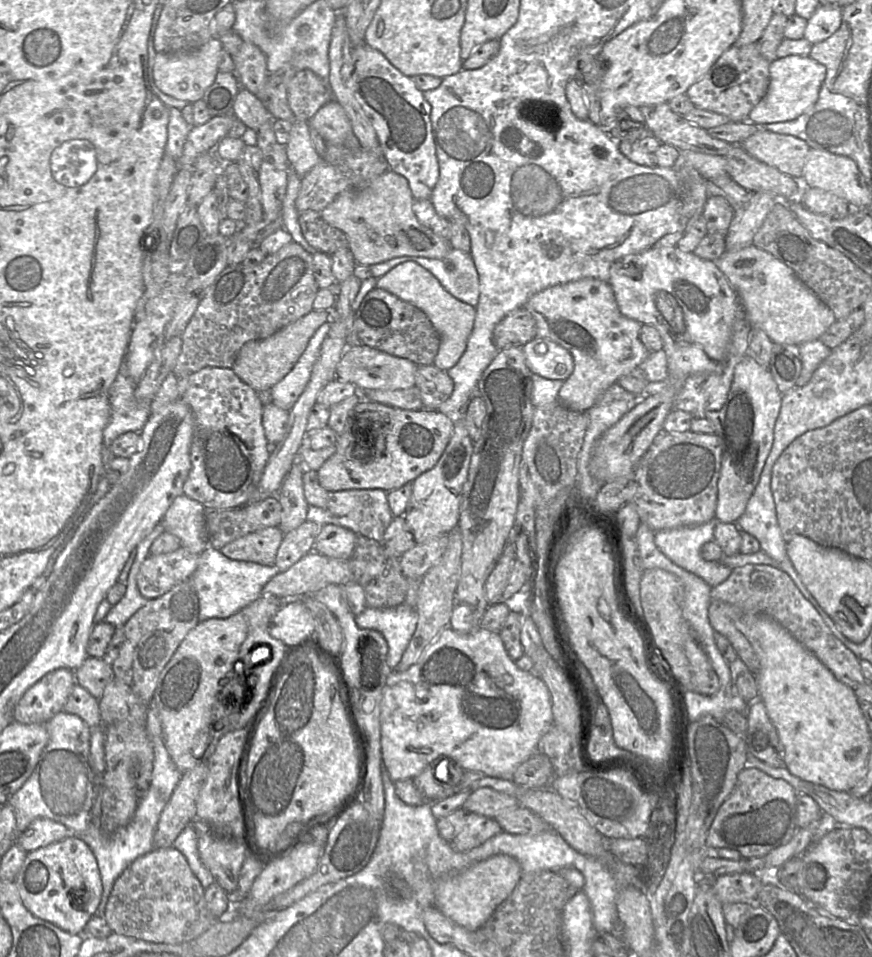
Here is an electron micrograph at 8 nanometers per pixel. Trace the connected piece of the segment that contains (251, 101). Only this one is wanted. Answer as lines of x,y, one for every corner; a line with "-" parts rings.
240,87
236,95
232,115
255,132
265,121
272,117
262,101
243,87

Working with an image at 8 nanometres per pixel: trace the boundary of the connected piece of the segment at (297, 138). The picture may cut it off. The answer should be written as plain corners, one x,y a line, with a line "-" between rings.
297,118
293,120
286,152
289,164
299,178
307,175
321,161
311,143
308,122

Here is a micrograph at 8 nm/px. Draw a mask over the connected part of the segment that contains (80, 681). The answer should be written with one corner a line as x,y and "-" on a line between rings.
87,657
74,674
76,683
98,700
102,697
106,686
115,679
112,665
95,657

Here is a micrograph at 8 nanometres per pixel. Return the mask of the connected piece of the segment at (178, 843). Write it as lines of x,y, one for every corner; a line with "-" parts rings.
189,824
175,839
173,846
186,858
193,874
206,890
215,882
212,873
202,863
197,843
197,834
193,825

